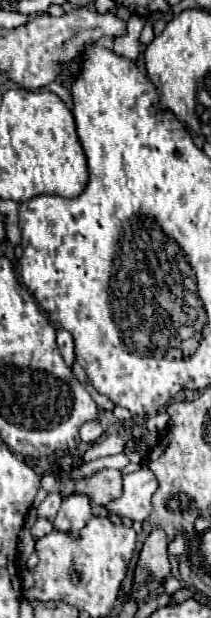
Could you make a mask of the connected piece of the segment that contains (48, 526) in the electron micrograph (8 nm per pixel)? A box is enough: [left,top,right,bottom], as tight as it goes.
[31,517,53,537]

